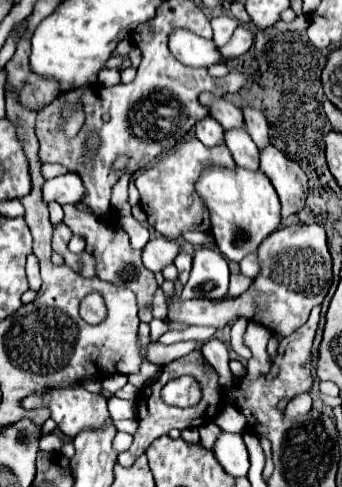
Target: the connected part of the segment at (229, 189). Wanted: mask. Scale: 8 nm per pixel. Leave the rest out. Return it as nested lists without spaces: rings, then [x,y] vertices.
[[[211,165],[201,171],[195,191],[203,199],[211,215],[211,233],[217,239],[219,251],[229,261],[241,261],[245,255],[255,253],[265,237],[269,237],[281,223],[279,197],[263,171],[251,171],[235,165],[233,169]]]

